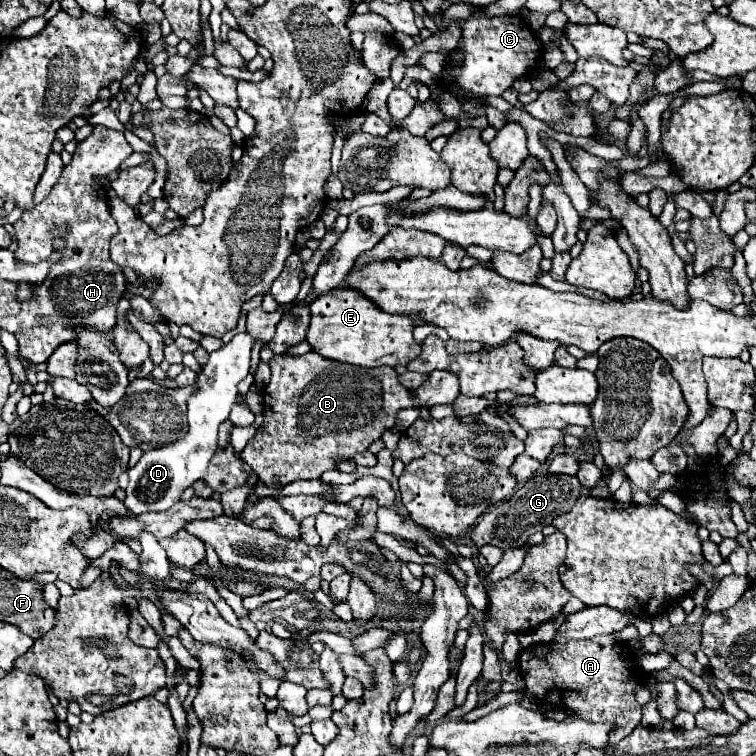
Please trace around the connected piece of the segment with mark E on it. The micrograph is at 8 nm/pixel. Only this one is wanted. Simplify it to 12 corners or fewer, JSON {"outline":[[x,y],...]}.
{"outline":[[357,290],[311,306],[305,342],[363,368],[421,354],[407,316]]}

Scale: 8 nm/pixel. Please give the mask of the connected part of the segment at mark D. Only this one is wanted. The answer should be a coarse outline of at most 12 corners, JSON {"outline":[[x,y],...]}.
{"outline":[[233,336],[197,376],[187,434],[127,470],[125,508],[165,512],[205,476],[249,374]]}

